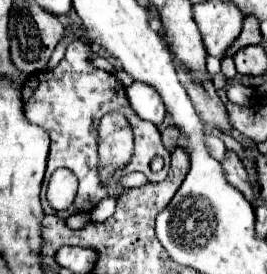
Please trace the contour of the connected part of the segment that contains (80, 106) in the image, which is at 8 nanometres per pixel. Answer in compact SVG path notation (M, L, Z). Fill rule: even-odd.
M69 24L65 28L63 40L69 40L69 44L65 48L63 60L53 70L35 72L35 74L27 76L27 80L23 82L23 88L21 88L21 98L23 98L23 106L25 106L27 118L31 122L43 126L49 132L49 136L51 136L51 150L49 150L49 160L47 160L47 172L45 172L45 180L43 180L43 188L41 188L43 190L41 206L43 206L45 214L61 216L61 220L67 220L73 214L91 212L103 198L112 197L115 200L121 198L128 189L121 187L119 180L121 180L121 176L125 176L129 172L139 170L139 172L143 172L149 178L149 182L163 182L167 178L167 172L169 172L169 152L161 144L161 134L159 134L157 126L151 124L151 122L145 122L143 118L139 118L135 114L135 110L131 108L131 104L129 104L129 100L125 96L123 84L111 72L105 72L105 70L101 70L101 68L97 68L93 64L93 60L91 60L91 56L93 56L91 44L85 42L85 38L75 36L75 32L81 32L79 24ZM111 110L121 110L127 116L127 120L129 120L129 124L133 128L133 134L135 134L135 152L133 152L131 162L123 168L123 172L115 174L113 184L107 186L108 190L105 190L99 184L97 130L101 118L111 112ZM155 156L163 156L163 160L165 160L165 168L161 172L151 172L151 168L149 168L149 162ZM61 166L69 168L77 176L79 190L77 190L75 202L67 210L57 212L57 210L53 210L47 204L45 188L47 188L47 182L49 182L53 170L61 168Z

